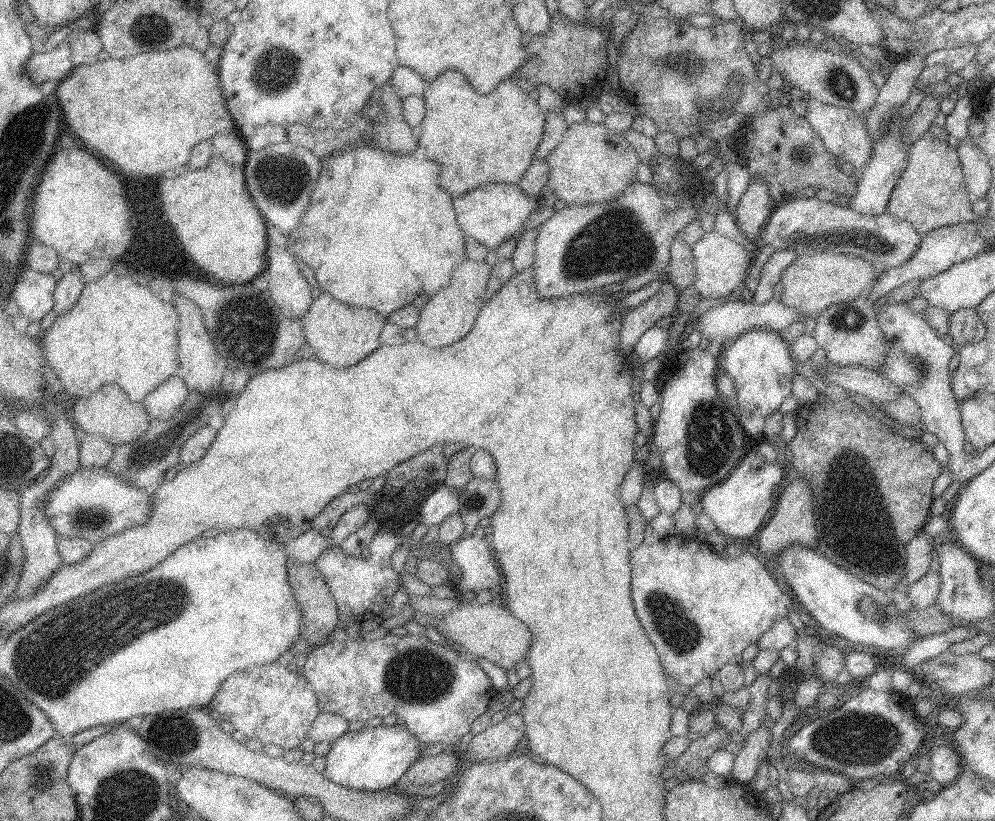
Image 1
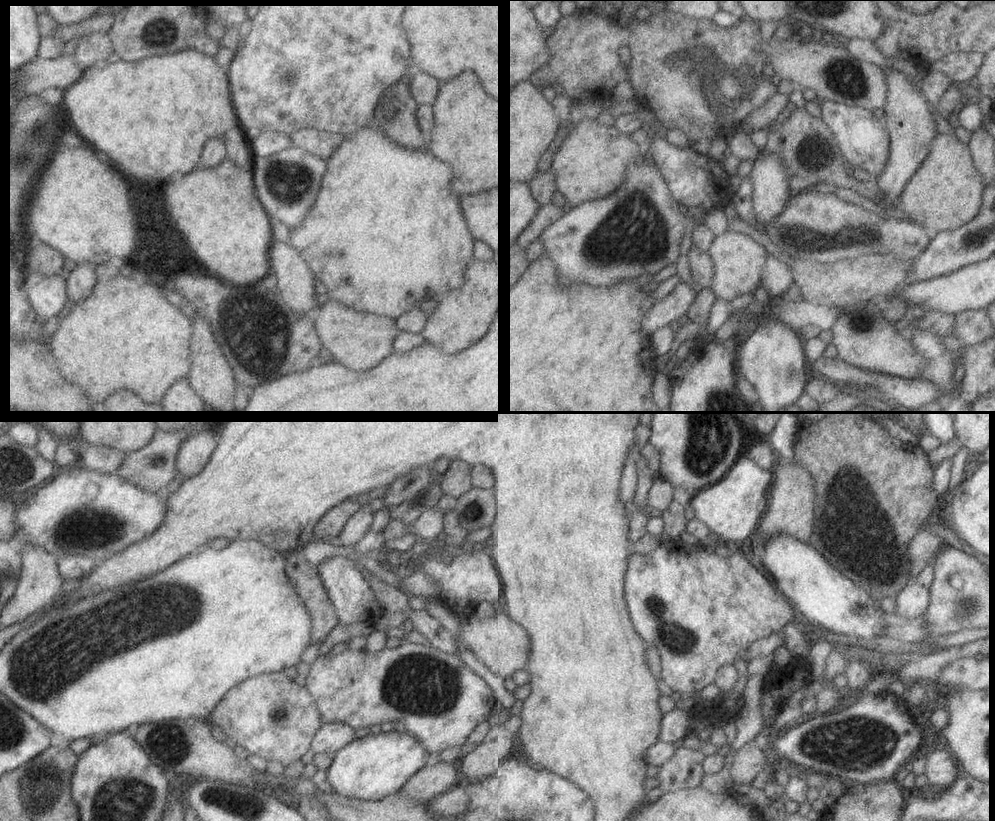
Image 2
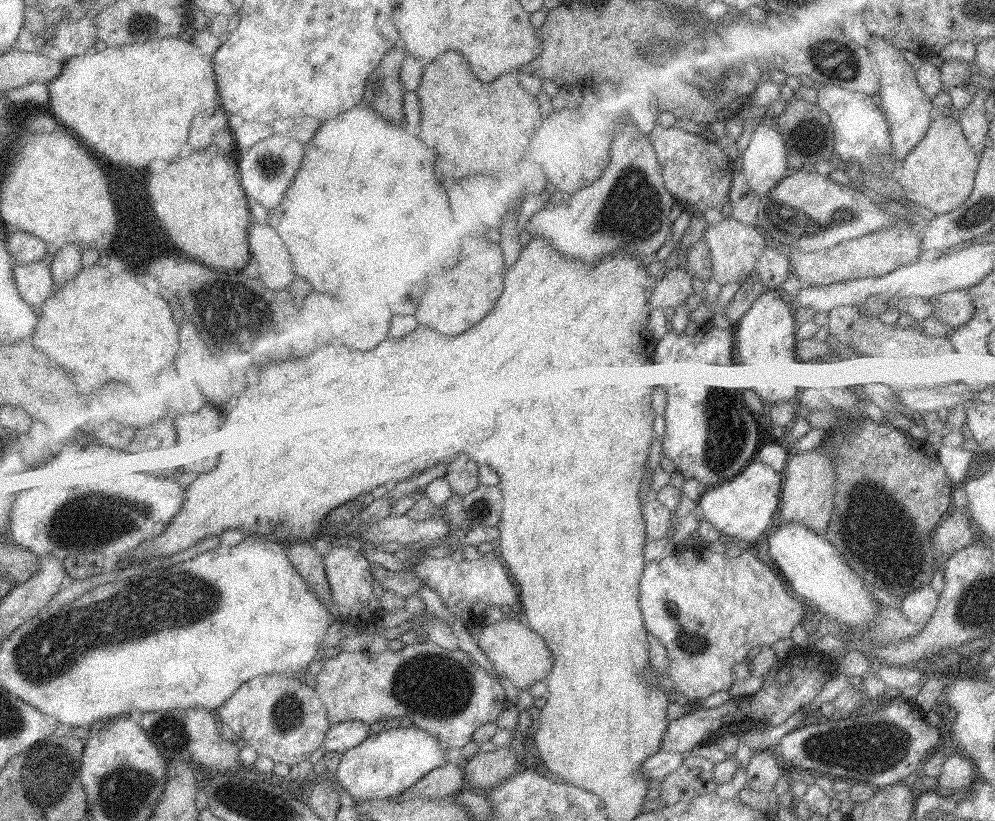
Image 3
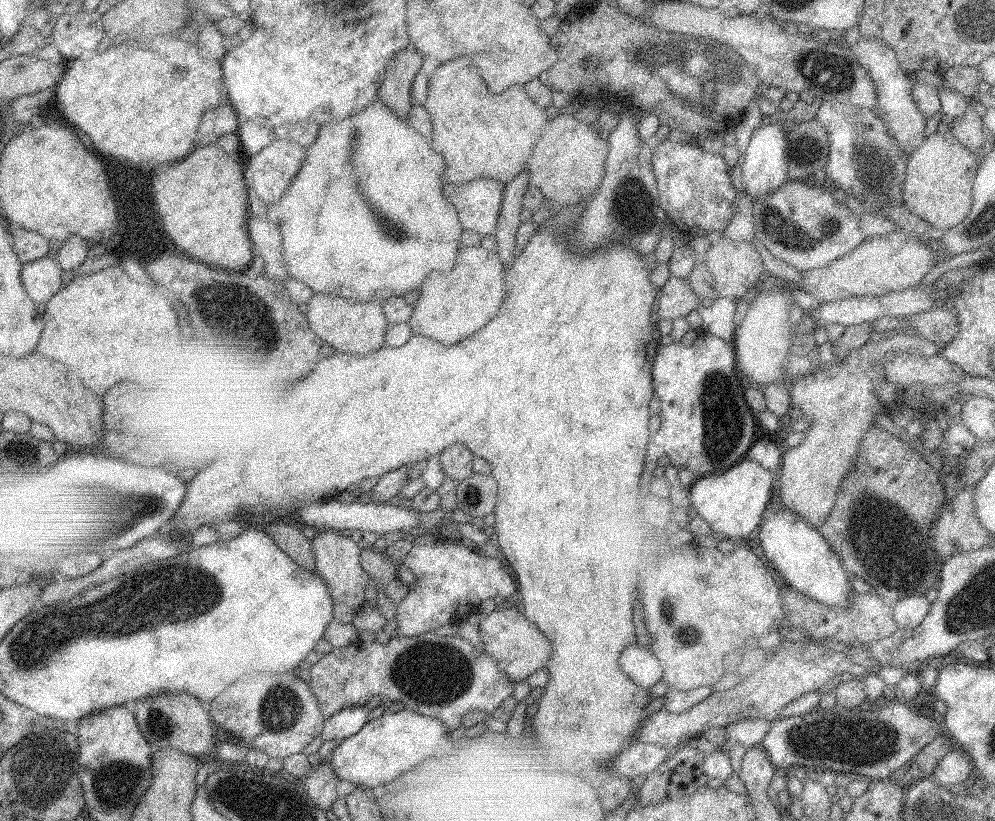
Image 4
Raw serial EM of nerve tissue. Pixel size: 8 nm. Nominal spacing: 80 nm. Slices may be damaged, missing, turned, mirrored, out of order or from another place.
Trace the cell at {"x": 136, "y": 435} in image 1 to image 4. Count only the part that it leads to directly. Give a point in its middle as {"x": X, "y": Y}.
{"x": 130, "y": 408}

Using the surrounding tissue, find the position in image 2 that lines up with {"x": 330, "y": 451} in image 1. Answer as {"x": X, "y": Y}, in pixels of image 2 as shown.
{"x": 330, "y": 462}

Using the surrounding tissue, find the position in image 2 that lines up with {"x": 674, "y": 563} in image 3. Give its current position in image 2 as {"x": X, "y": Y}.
{"x": 660, "y": 559}

